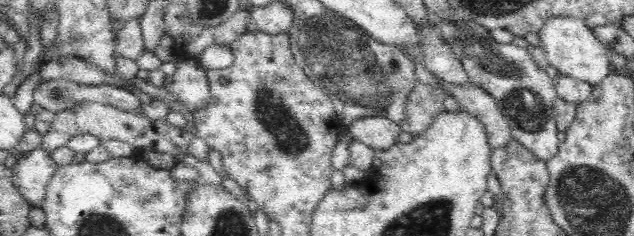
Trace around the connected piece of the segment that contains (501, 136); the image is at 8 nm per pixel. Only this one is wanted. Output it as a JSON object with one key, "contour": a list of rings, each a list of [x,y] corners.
{"contour":[[[449,83],[443,84],[457,100],[462,112],[474,115],[474,118],[482,123],[488,146],[492,150],[506,148],[513,143],[509,124],[504,120],[494,98],[489,93],[476,87],[473,83],[466,85],[466,87],[456,87]]]}

